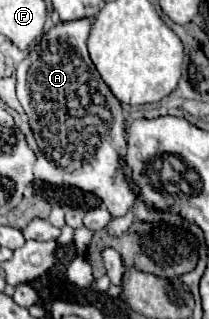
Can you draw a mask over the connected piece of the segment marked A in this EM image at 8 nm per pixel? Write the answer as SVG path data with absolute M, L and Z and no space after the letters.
M78 18L78 20L54 24L48 30L48 34L42 36L40 52L36 46L20 62L18 72L16 72L18 76L16 90L18 90L18 100L30 118L30 128L32 128L38 148L52 164L56 164L64 182L80 190L96 194L106 204L110 214L118 218L118 216L124 216L134 204L134 192L124 174L126 124L124 124L124 114L122 114L122 106L118 98L106 86L94 62L90 60L90 54L86 48L90 26L92 26L90 18Z

